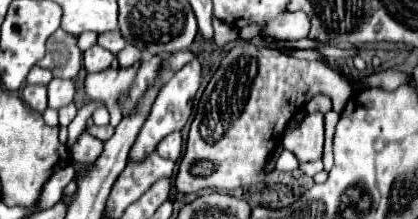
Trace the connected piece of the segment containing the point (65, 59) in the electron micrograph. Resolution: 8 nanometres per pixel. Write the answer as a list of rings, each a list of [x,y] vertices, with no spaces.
[[[61,28],[55,34],[63,34],[63,38],[51,36],[47,42],[47,54],[37,64],[51,70],[55,78],[75,78],[83,62],[83,52],[77,46],[77,36],[71,36]]]

